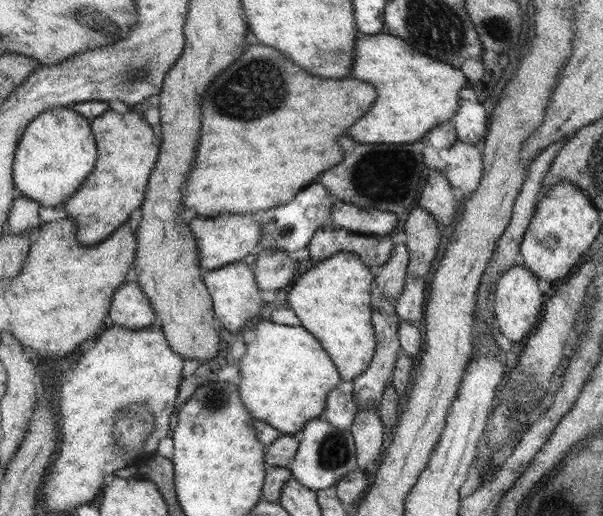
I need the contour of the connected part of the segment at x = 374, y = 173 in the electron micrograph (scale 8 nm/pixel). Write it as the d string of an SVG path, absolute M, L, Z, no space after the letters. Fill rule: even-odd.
M350 136L340 138L344 148L342 164L326 170L320 182L340 201L355 206L392 212L406 220L412 206L420 196L422 183L430 175L430 168L423 161L423 154L414 144L360 144Z

